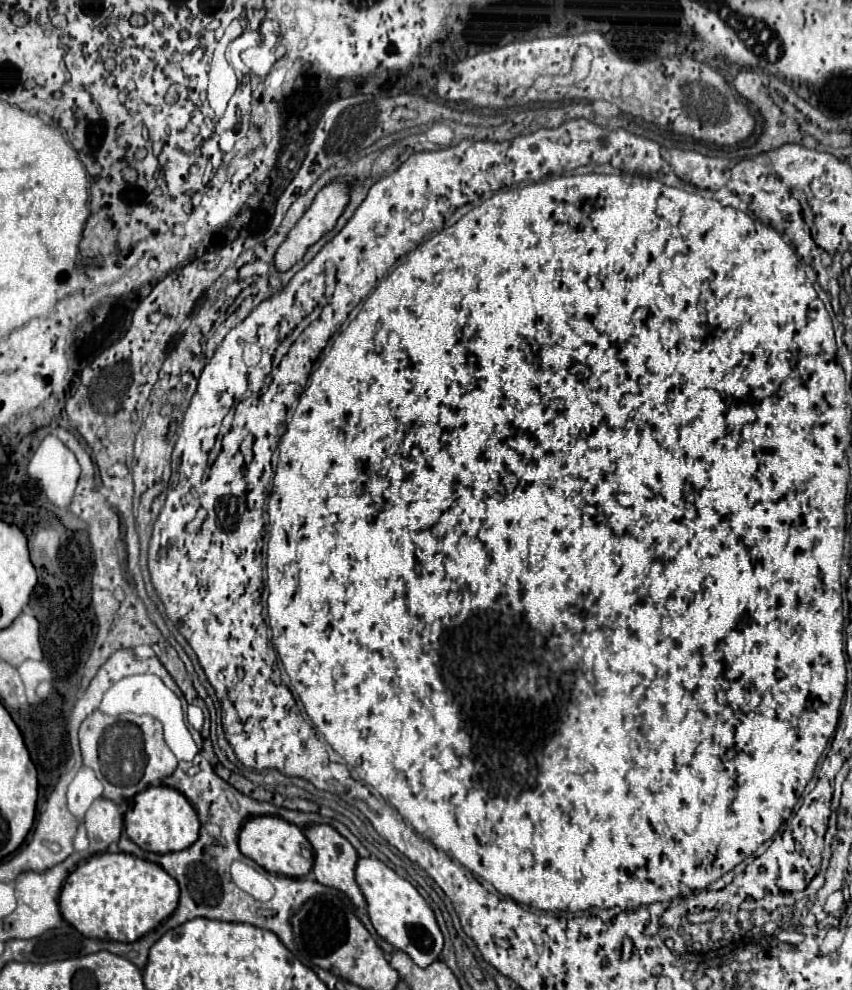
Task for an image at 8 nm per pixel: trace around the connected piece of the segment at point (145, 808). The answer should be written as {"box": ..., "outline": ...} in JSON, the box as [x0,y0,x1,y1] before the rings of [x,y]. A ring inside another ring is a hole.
{"box":[124,785,200,855],"outline":[[[160,785],[160,787],[148,787],[146,791],[138,793],[132,799],[124,815],[124,831],[140,849],[164,855],[188,849],[192,843],[196,843],[200,833],[200,821],[198,813],[180,791]]]}

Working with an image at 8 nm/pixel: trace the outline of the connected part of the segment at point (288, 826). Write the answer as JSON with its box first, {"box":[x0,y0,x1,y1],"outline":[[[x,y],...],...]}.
{"box":[238,817,314,879],"outline":[[[254,817],[246,821],[240,831],[238,843],[240,843],[240,851],[252,861],[256,861],[268,873],[284,875],[290,879],[302,879],[312,871],[314,853],[310,841],[306,839],[300,827],[284,821],[282,817]]]}

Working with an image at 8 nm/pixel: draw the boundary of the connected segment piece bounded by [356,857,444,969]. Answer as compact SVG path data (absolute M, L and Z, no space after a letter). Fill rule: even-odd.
M374 857L360 859L356 865L356 883L366 897L368 917L376 929L376 933L388 941L394 949L404 951L418 967L428 967L442 957L444 937L436 923L434 911L424 901L424 897L416 891L412 883L398 877L388 865Z

